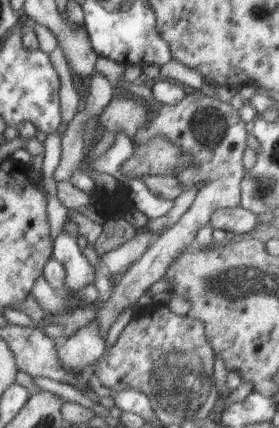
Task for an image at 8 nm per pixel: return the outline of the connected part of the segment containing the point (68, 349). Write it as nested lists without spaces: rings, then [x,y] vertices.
[[[92,320],[88,326],[80,328],[58,346],[58,360],[66,372],[70,370],[70,374],[89,373],[92,364],[98,362],[100,355],[104,354],[104,348],[106,341],[100,336],[100,324],[98,320]]]

